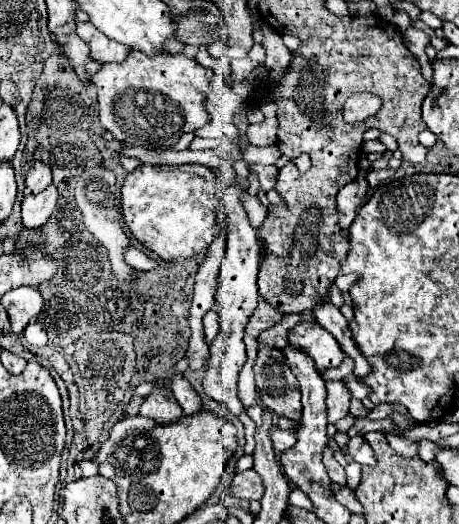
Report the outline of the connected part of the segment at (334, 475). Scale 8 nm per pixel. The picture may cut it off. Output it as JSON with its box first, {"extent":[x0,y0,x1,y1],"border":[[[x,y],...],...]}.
{"extent":[323,447,345,487],"border":[[[329,447],[323,449],[323,465],[325,465],[325,469],[327,469],[331,481],[333,481],[333,483],[339,483],[339,485],[345,487],[345,469],[335,461],[333,451],[331,451]]]}

